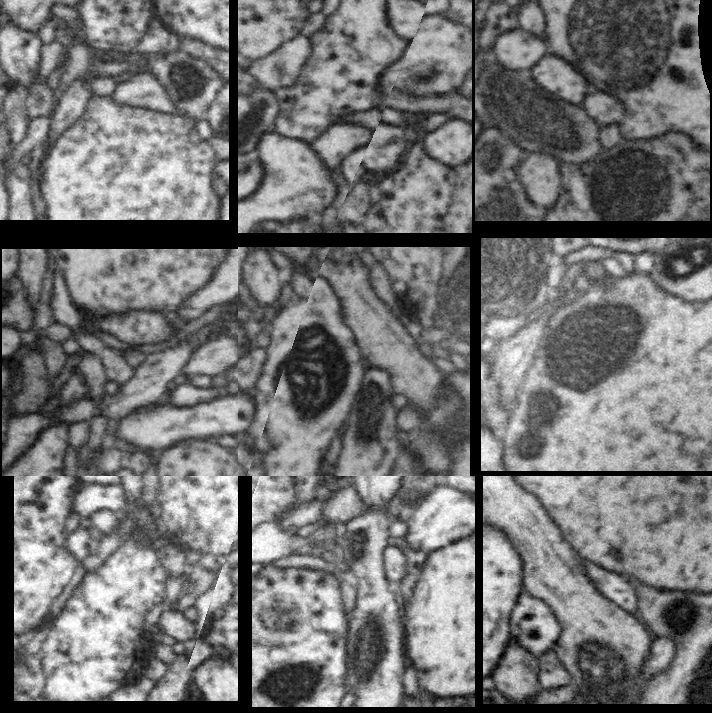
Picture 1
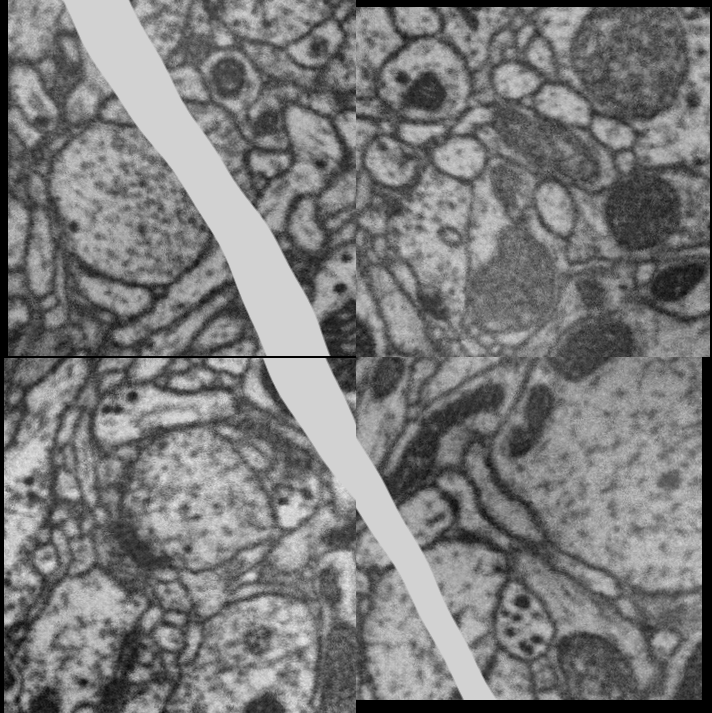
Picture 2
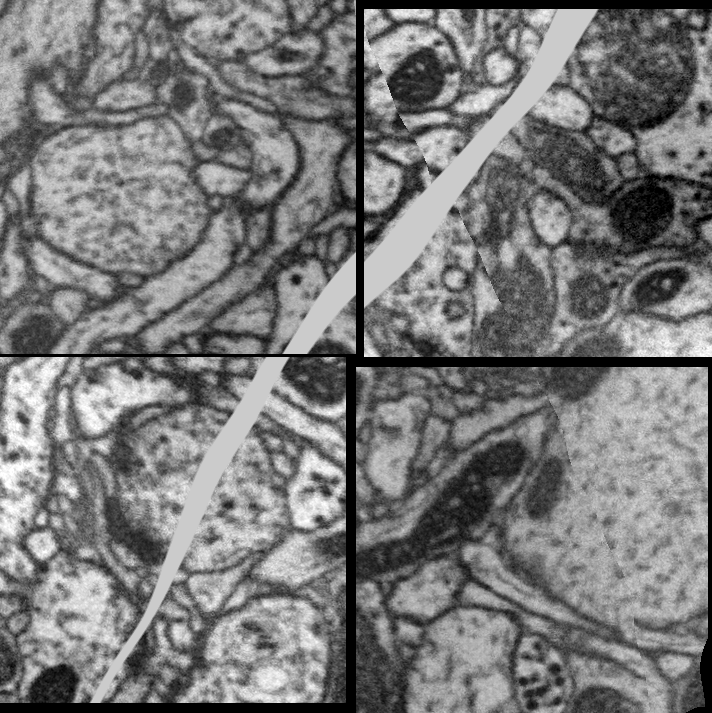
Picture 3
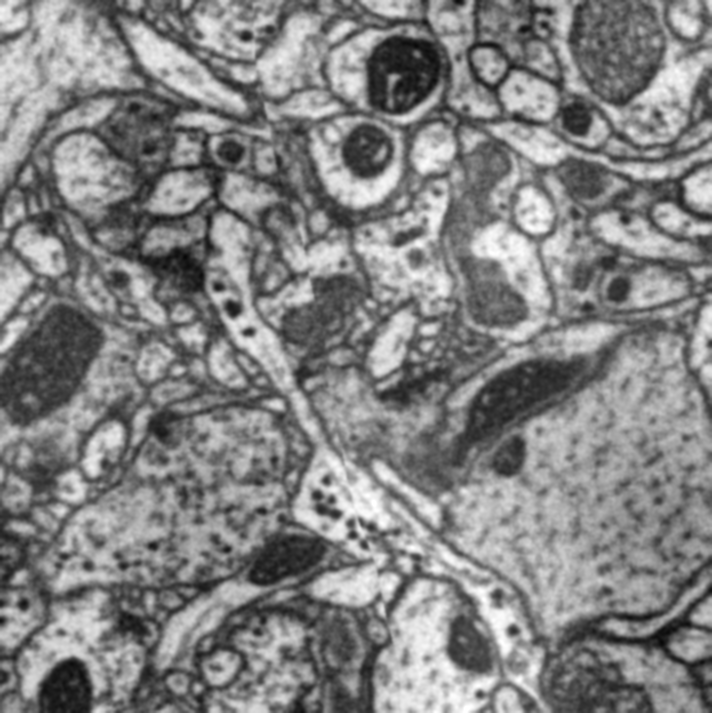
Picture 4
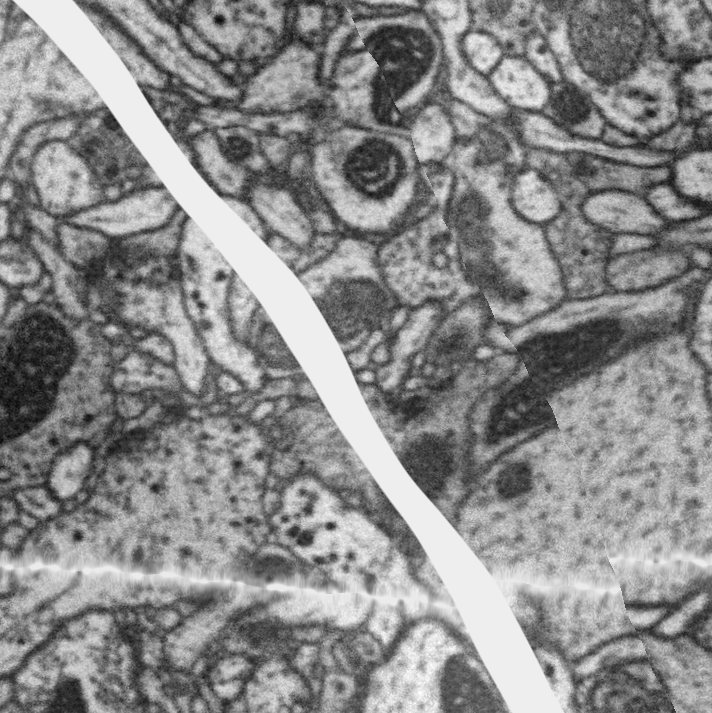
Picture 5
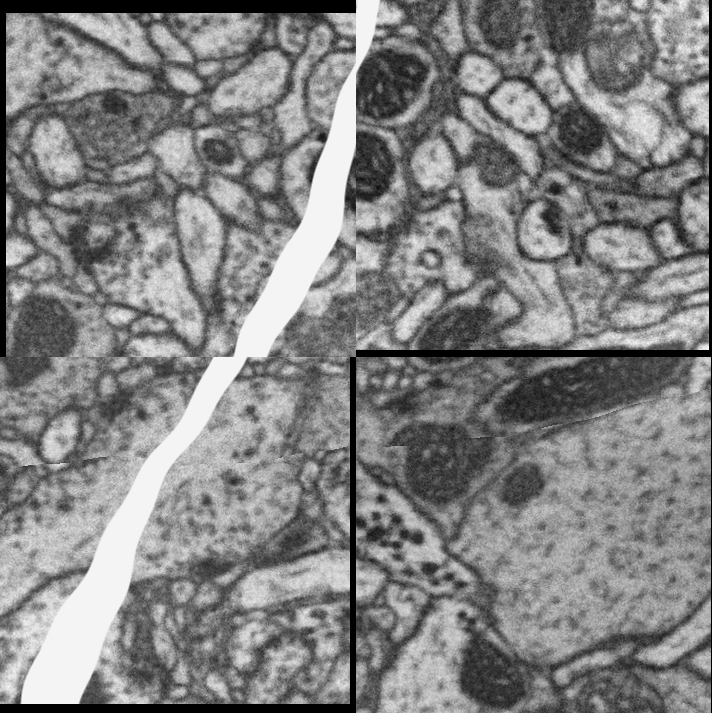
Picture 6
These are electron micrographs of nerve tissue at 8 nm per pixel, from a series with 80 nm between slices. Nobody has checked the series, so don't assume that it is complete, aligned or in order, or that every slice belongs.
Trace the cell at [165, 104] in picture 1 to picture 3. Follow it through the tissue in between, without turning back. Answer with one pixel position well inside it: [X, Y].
[126, 95]

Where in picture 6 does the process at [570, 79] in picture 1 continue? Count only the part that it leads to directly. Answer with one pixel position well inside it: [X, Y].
[517, 103]

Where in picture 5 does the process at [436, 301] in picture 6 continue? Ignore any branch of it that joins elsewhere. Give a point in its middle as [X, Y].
[409, 340]

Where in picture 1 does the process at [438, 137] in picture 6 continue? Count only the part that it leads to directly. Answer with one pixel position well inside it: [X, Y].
[453, 144]

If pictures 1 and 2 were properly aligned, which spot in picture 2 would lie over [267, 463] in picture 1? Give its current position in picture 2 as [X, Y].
[253, 478]

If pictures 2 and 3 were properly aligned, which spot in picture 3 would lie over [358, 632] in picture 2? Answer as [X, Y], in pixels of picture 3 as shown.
[402, 679]

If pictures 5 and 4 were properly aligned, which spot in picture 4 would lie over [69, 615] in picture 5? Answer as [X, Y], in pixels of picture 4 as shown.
[69, 600]

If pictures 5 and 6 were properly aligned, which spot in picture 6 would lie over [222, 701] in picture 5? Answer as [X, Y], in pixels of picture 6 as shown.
[235, 671]

